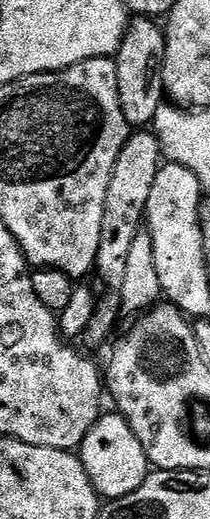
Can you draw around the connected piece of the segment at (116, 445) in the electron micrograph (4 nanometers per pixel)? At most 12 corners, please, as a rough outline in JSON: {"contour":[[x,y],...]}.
{"contour":[[118,413],[77,449],[104,500],[145,482],[147,454]]}

